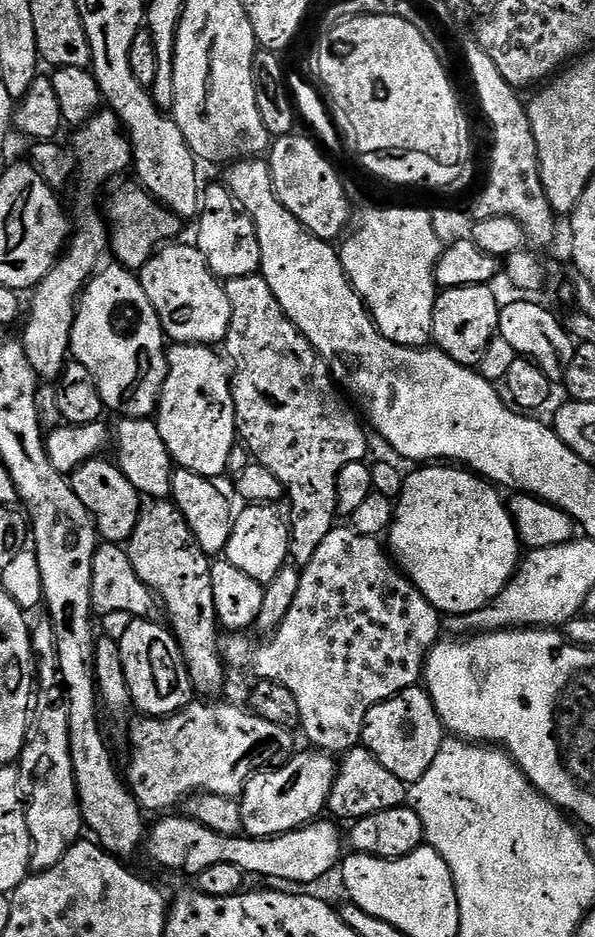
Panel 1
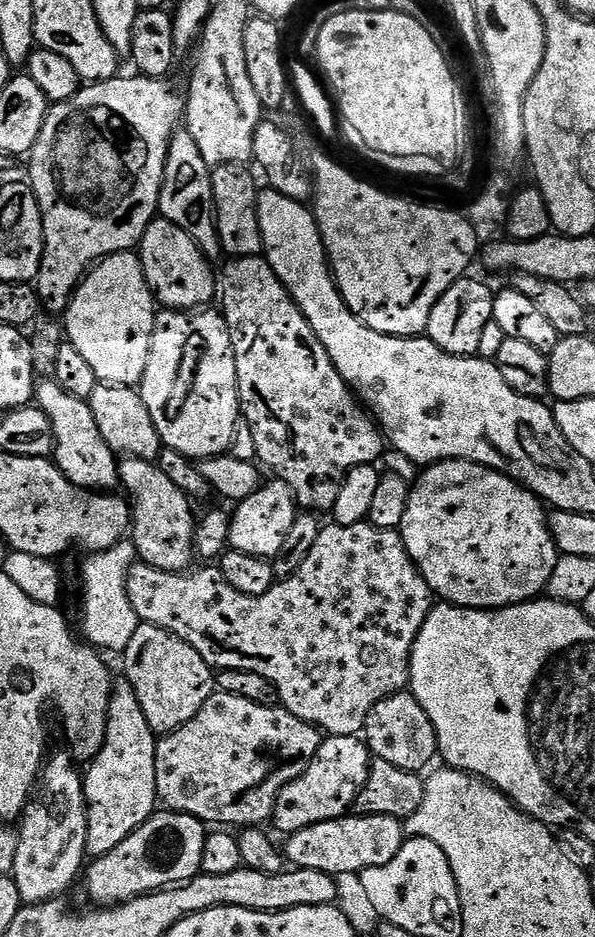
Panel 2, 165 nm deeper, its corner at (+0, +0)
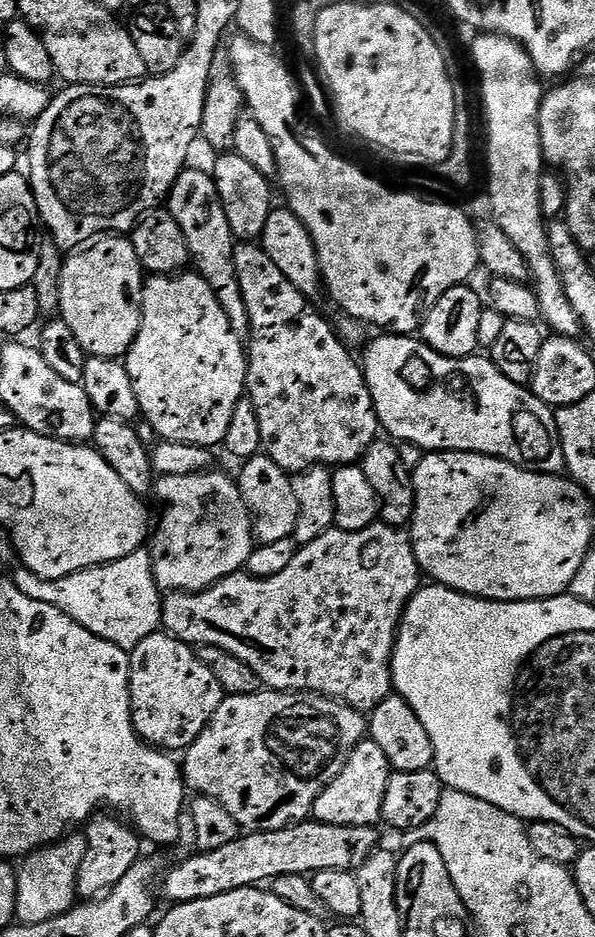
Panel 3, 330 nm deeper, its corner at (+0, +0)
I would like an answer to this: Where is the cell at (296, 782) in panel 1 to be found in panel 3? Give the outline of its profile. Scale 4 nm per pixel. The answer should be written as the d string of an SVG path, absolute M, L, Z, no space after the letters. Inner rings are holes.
M372 739L361 740L359 746L352 752L352 757L346 762L346 766L338 774L338 778L334 778L316 800L315 819L321 824L334 826L371 828L379 825L382 820L382 804L393 771L386 754L382 754L382 750Z

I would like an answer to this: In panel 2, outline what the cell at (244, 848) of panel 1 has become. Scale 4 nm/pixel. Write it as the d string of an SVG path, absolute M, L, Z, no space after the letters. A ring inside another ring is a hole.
M171 810L152 815L142 826L138 826L138 830L134 830L134 834L130 834L130 838L126 838L126 842L114 846L110 854L95 857L87 865L82 884L84 880L84 888L93 900L91 903L96 906L124 904L148 892L158 892L162 888L193 880L201 875L205 835L204 821L193 816Z

